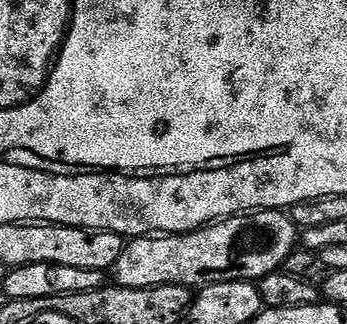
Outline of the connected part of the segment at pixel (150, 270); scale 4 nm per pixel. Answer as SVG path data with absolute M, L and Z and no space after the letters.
M265 208L247 214L230 216L227 220L217 220L216 223L209 224L203 228L198 228L194 232L182 232L179 234L153 234L150 236L137 236L129 239L122 250L122 258L118 258L118 262L114 269L114 275L116 275L115 283L121 288L153 288L154 286L162 286L163 284L181 284L184 288L196 290L201 286L221 284L222 282L230 282L231 280L251 280L253 282L259 282L263 276L268 276L272 272L281 271L286 262L286 258L290 258L290 254L297 251L297 248L298 229L296 223L293 222L291 215L284 210Z

